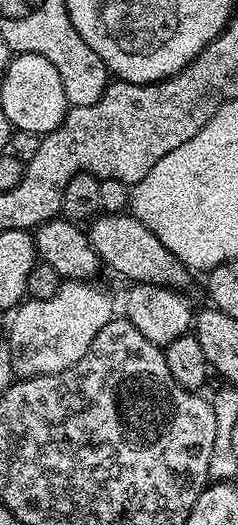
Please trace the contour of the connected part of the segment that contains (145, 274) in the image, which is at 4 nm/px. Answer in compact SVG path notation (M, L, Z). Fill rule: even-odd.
M100 214L90 221L89 235L100 261L130 282L162 284L165 288L183 290L191 280L192 273L187 265L182 264L133 214Z

